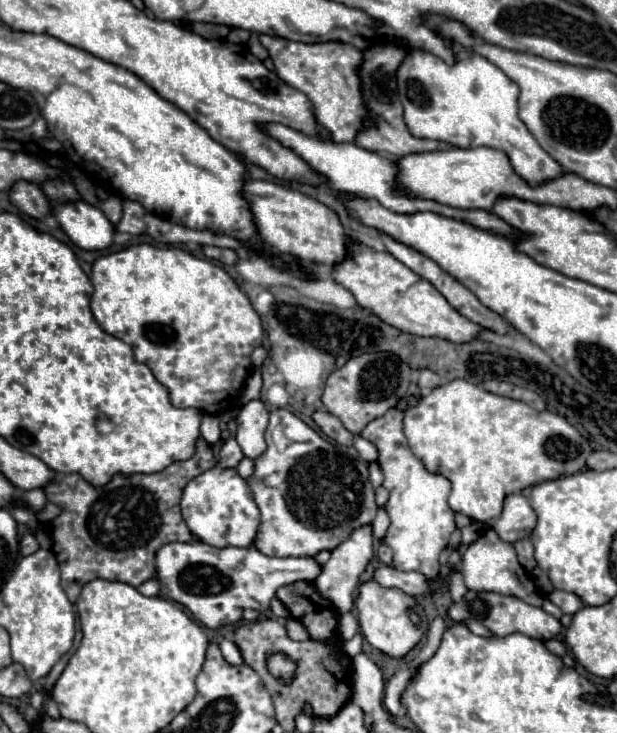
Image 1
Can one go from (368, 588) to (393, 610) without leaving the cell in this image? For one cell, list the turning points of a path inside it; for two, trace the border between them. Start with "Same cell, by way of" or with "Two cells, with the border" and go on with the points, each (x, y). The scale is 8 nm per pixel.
Same cell, by way of (377, 605)

